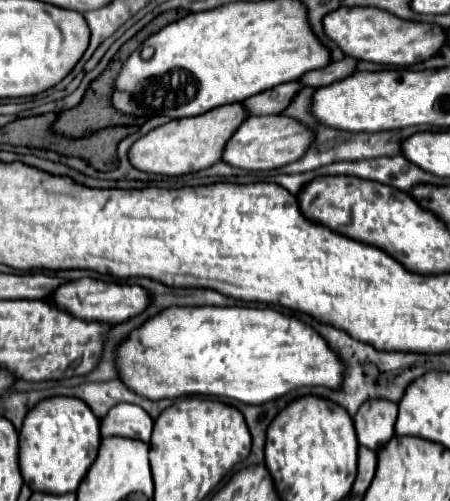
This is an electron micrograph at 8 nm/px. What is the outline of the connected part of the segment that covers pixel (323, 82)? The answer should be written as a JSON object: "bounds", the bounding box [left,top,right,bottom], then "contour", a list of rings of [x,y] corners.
{"bounds":[299,60,357,88],"contour":[[[339,60],[339,62],[331,62],[327,64],[325,68],[319,68],[319,70],[313,70],[313,72],[307,72],[299,78],[299,82],[303,86],[311,86],[311,88],[319,88],[319,86],[327,86],[327,84],[333,84],[337,80],[343,80],[347,78],[349,74],[353,74],[355,70],[355,64],[357,60]]]}

